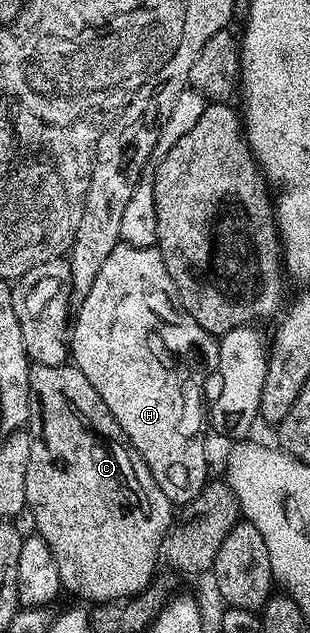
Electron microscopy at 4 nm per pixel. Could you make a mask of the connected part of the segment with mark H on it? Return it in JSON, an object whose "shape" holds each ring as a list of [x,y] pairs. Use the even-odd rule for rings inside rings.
{"shape":[[[118,243],[115,249],[111,249],[107,261],[103,261],[103,269],[99,269],[99,277],[95,277],[95,285],[91,285],[91,293],[82,301],[75,311],[75,318],[71,323],[71,359],[77,368],[84,373],[87,381],[95,385],[99,397],[111,409],[115,421],[121,427],[121,434],[129,441],[129,446],[139,453],[141,460],[147,465],[151,477],[163,489],[169,502],[174,505],[190,503],[210,482],[209,459],[205,456],[205,439],[201,434],[207,431],[207,399],[205,403],[205,371],[201,368],[201,355],[196,351],[197,343],[213,343],[214,335],[207,333],[183,308],[177,297],[177,286],[171,281],[171,273],[167,273],[167,265],[163,265],[163,257],[156,247],[133,247],[130,243]]]}

